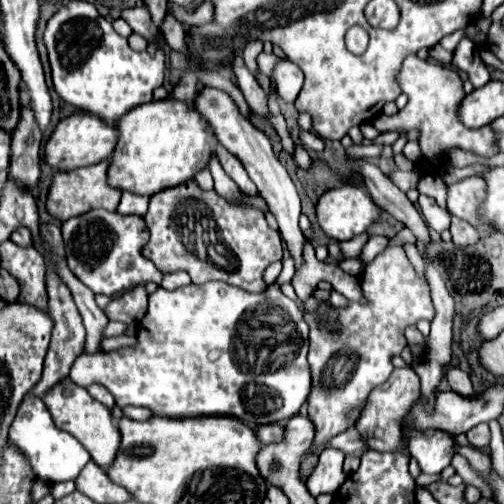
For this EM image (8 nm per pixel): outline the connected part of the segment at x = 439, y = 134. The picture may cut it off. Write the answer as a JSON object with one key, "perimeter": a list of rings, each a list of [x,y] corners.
{"perimeter":[[[408,55],[400,69],[398,83],[402,91],[408,95],[408,105],[395,115],[382,114],[374,121],[374,127],[382,133],[398,131],[398,129],[418,129],[420,131],[418,145],[422,151],[422,157],[418,163],[418,167],[422,169],[420,173],[428,175],[428,173],[434,173],[434,169],[440,169],[444,165],[444,155],[450,149],[472,151],[480,157],[494,157],[496,153],[500,153],[496,151],[496,133],[492,131],[490,125],[470,129],[470,127],[464,127],[464,123],[460,123],[458,107],[466,93],[462,89],[460,75],[454,69],[444,67],[430,59],[422,61],[416,55]]]}

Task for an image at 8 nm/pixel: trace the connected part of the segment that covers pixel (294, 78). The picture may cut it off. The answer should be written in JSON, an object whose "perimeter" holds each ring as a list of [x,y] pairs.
{"perimeter":[[[282,59],[276,69],[274,69],[274,75],[276,79],[276,85],[278,85],[278,95],[282,101],[286,103],[292,103],[296,101],[300,89],[302,89],[302,83],[304,83],[304,73],[298,65],[294,65],[290,59]]]}

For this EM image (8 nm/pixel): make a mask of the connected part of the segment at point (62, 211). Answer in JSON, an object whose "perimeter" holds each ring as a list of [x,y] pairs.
{"perimeter":[[[102,161],[102,163],[82,167],[82,169],[74,169],[74,171],[68,171],[68,173],[54,173],[52,185],[50,185],[50,191],[48,191],[48,213],[64,223],[70,217],[76,217],[76,215],[80,215],[84,211],[92,211],[92,209],[116,211],[122,193],[120,193],[120,189],[108,187],[106,171],[108,171],[108,163]]]}

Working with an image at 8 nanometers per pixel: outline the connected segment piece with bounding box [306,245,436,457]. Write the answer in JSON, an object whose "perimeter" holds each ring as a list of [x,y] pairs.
{"perimeter":[[[388,247],[374,261],[368,263],[362,289],[368,299],[366,305],[350,301],[348,307],[336,309],[340,327],[336,333],[328,333],[324,327],[318,327],[316,321],[306,315],[310,325],[310,353],[308,361],[312,367],[312,395],[308,397],[308,417],[314,425],[314,441],[308,453],[320,455],[326,449],[326,443],[338,433],[350,427],[346,413],[362,403],[374,387],[384,383],[394,365],[390,363],[392,355],[398,355],[406,347],[404,329],[418,319],[432,319],[434,307],[428,291],[426,275],[418,275],[414,265],[408,261],[402,247]]]}

